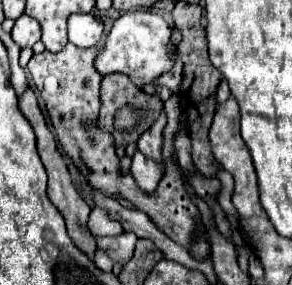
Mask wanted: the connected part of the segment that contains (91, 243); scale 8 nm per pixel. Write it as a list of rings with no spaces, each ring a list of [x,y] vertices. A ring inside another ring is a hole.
[[[26,90],[24,96],[20,96],[20,112],[28,118],[28,122],[32,124],[34,132],[36,132],[36,140],[38,140],[38,154],[44,162],[44,168],[48,172],[48,198],[50,202],[56,206],[56,210],[62,214],[64,222],[66,222],[66,230],[68,230],[68,236],[70,240],[90,258],[94,260],[94,252],[96,252],[96,240],[94,236],[90,234],[88,230],[88,216],[90,216],[90,206],[80,198],[80,194],[76,192],[76,188],[72,186],[72,180],[70,180],[70,174],[68,174],[68,168],[56,148],[56,142],[54,142],[54,136],[52,132],[48,130],[46,126],[46,120],[38,108],[38,100],[36,100],[36,94],[32,90]]]

